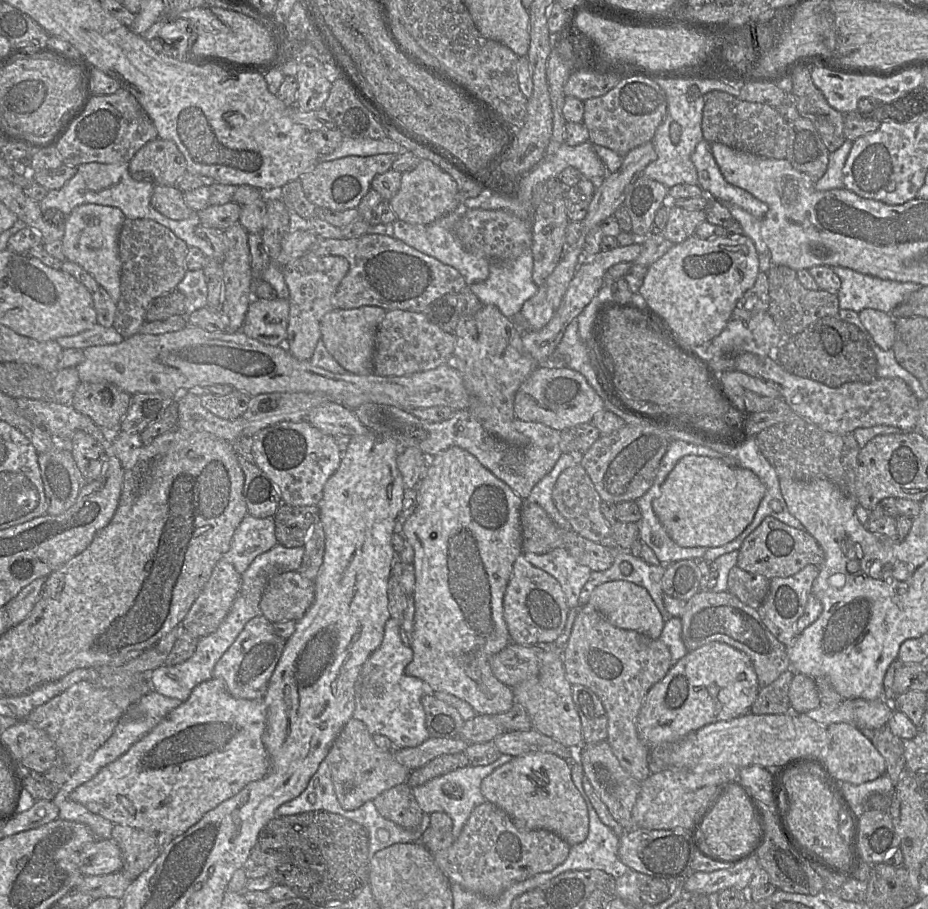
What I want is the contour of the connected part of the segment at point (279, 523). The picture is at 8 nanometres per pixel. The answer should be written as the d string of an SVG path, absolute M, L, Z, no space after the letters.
M281 503L273 516L278 544L287 548L304 546L318 519L318 506L291 506Z

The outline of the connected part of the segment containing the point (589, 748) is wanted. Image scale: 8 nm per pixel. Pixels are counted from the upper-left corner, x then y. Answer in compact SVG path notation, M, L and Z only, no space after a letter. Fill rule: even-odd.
M606 740L595 744L582 745L579 748L579 755L584 776L589 780L615 822L625 831L635 828L633 809L641 790L641 782L621 767Z

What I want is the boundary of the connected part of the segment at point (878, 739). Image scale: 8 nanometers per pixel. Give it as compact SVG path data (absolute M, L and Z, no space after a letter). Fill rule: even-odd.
M887 725L872 732L871 742L884 757L886 774L890 777L894 786L906 769L903 741L903 739L894 735Z

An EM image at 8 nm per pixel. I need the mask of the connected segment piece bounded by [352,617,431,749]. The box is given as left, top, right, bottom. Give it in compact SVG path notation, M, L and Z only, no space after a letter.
M390 617L385 623L380 646L366 660L355 683L352 718L362 721L371 735L389 738L395 749L416 747L431 737L421 703L427 685L421 679L404 673L412 659L413 650L402 642L400 625Z

